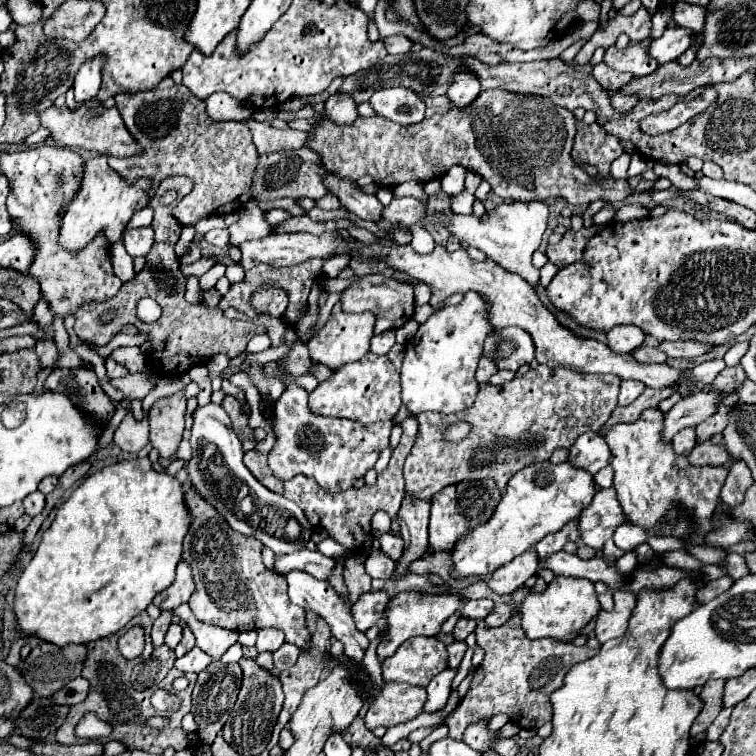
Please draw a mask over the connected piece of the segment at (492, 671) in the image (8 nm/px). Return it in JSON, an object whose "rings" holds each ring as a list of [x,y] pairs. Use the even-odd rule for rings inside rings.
{"rings":[[[512,615],[502,627],[492,629],[484,627],[484,621],[478,621],[474,635],[486,655],[474,673],[466,697],[460,699],[458,707],[446,717],[450,739],[462,739],[464,731],[472,723],[490,719],[498,713],[508,715],[510,721],[522,729],[538,729],[542,723],[552,721],[552,703],[548,701],[550,693],[564,683],[566,673],[576,663],[598,653],[598,649],[578,647],[556,639],[528,639],[520,627],[520,615]]]}

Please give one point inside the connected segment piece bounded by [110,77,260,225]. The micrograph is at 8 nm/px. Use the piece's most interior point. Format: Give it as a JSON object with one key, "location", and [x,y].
{"location":[177,137]}

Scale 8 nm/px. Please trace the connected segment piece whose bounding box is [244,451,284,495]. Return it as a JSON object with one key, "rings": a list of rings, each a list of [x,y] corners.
{"rings":[[[248,451],[248,453],[244,455],[244,465],[252,471],[252,475],[254,475],[264,487],[268,487],[270,491],[280,493],[280,495],[284,493],[284,483],[272,475],[272,471],[270,471],[270,467],[268,467],[268,463],[266,463],[266,455],[260,455],[260,453],[256,453],[256,451]]]}

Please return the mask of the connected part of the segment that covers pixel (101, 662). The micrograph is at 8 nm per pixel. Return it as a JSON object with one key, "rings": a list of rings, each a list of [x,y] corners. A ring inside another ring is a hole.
{"rings":[[[108,635],[104,639],[96,639],[92,643],[86,643],[88,647],[88,657],[84,661],[84,669],[82,669],[82,677],[90,681],[90,693],[88,697],[74,705],[72,711],[68,713],[68,719],[64,719],[64,723],[58,727],[56,731],[56,741],[58,743],[64,743],[64,745],[76,745],[80,743],[80,739],[74,737],[74,727],[78,723],[78,719],[88,713],[88,711],[94,711],[100,719],[104,721],[110,721],[114,725],[114,731],[112,735],[108,737],[110,739],[118,739],[118,741],[124,741],[130,749],[142,749],[142,751],[150,751],[150,753],[162,753],[166,747],[174,747],[176,751],[180,749],[186,749],[188,743],[186,743],[186,731],[182,729],[180,721],[182,717],[190,711],[190,693],[192,693],[192,685],[196,683],[196,675],[190,673],[188,679],[190,679],[190,687],[186,691],[182,691],[182,705],[178,711],[168,711],[168,713],[160,713],[152,707],[150,703],[150,695],[144,695],[144,693],[138,693],[132,689],[130,685],[130,673],[132,673],[132,663],[126,661],[120,651],[118,651],[118,635]],[[150,715],[166,715],[170,717],[170,725],[164,727],[164,729],[150,729],[144,725],[144,721],[150,717]]]}

